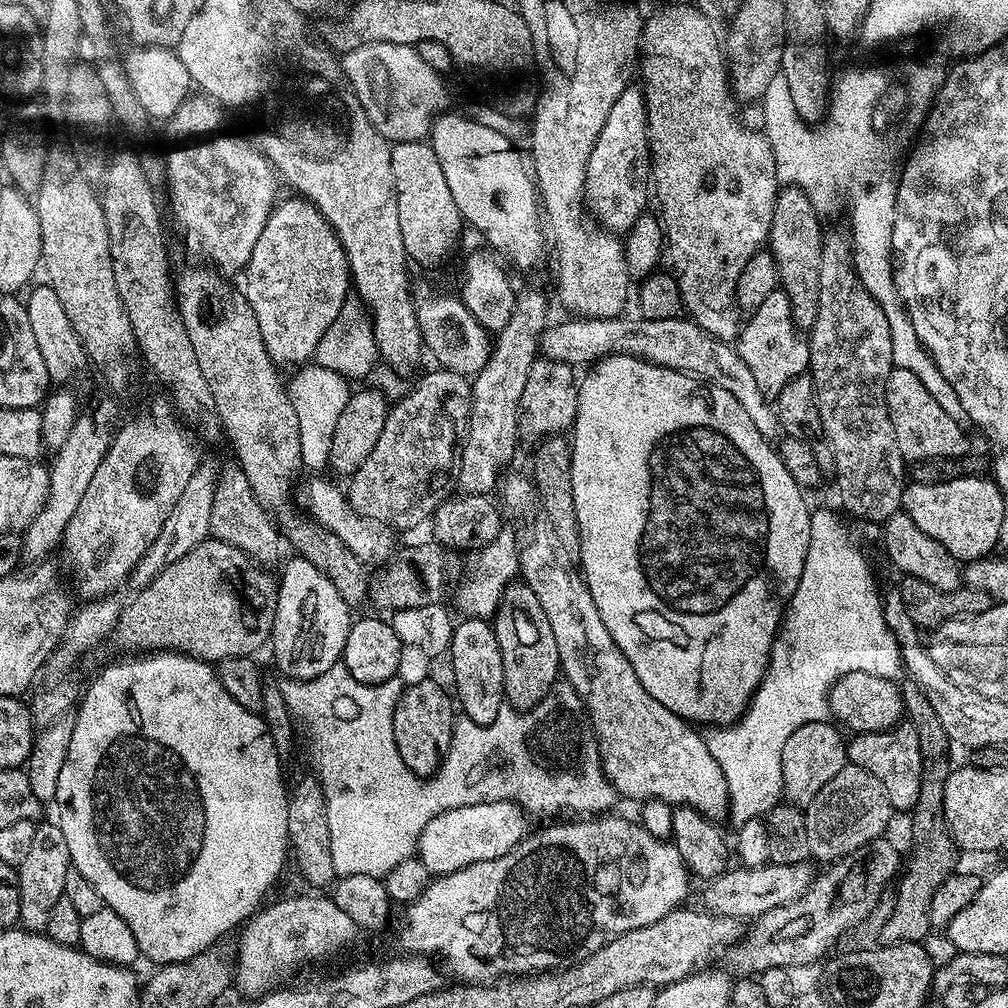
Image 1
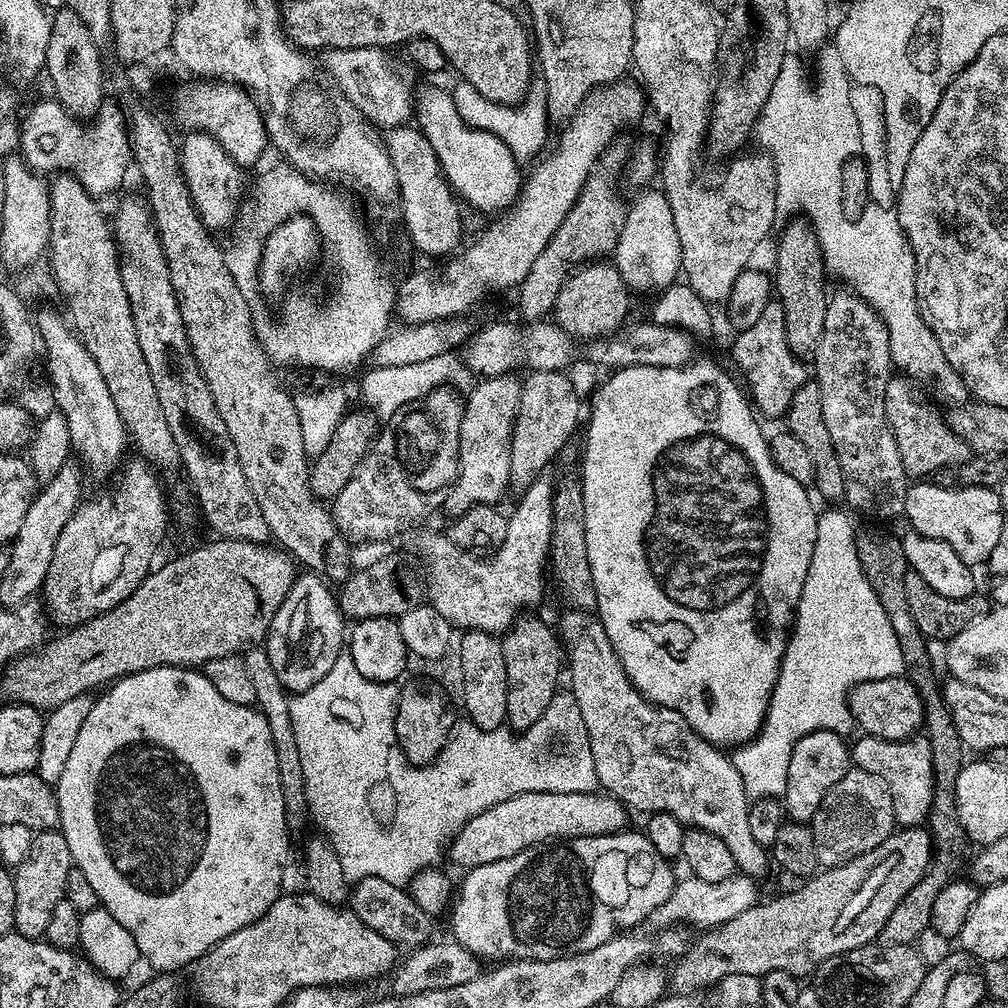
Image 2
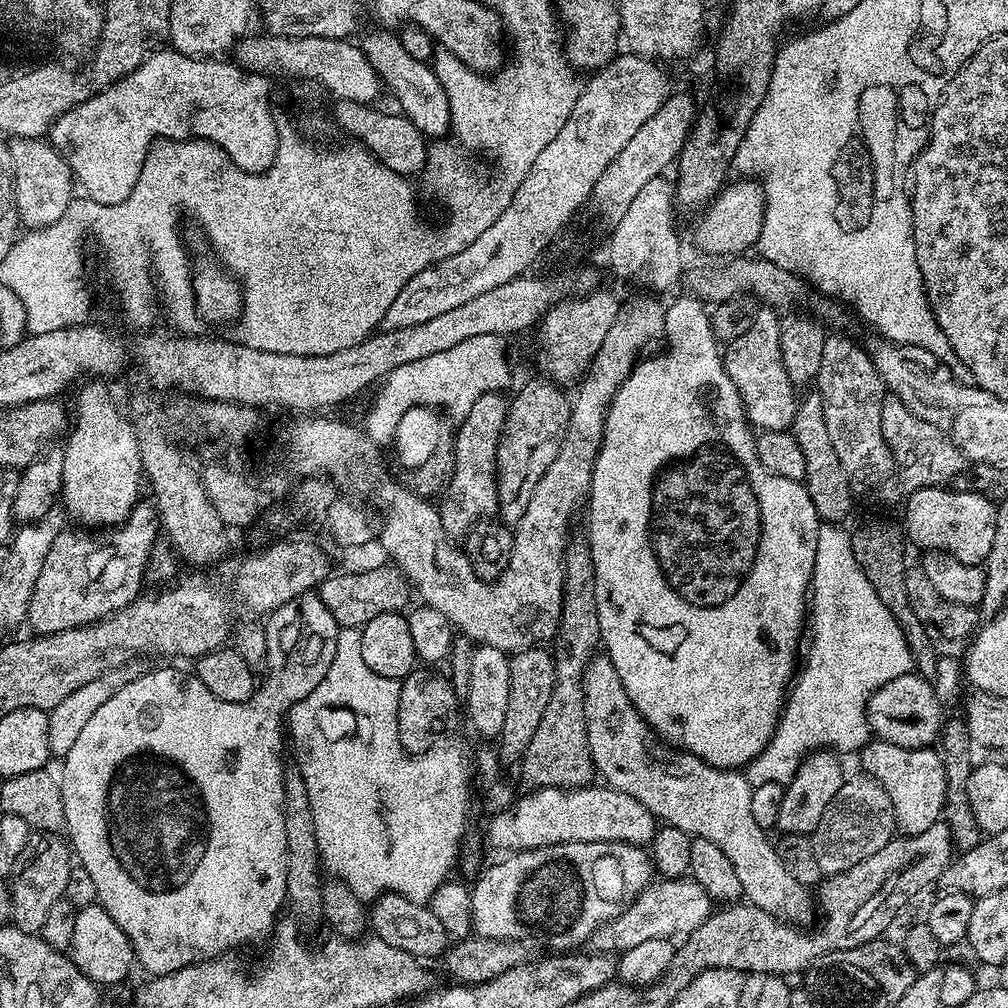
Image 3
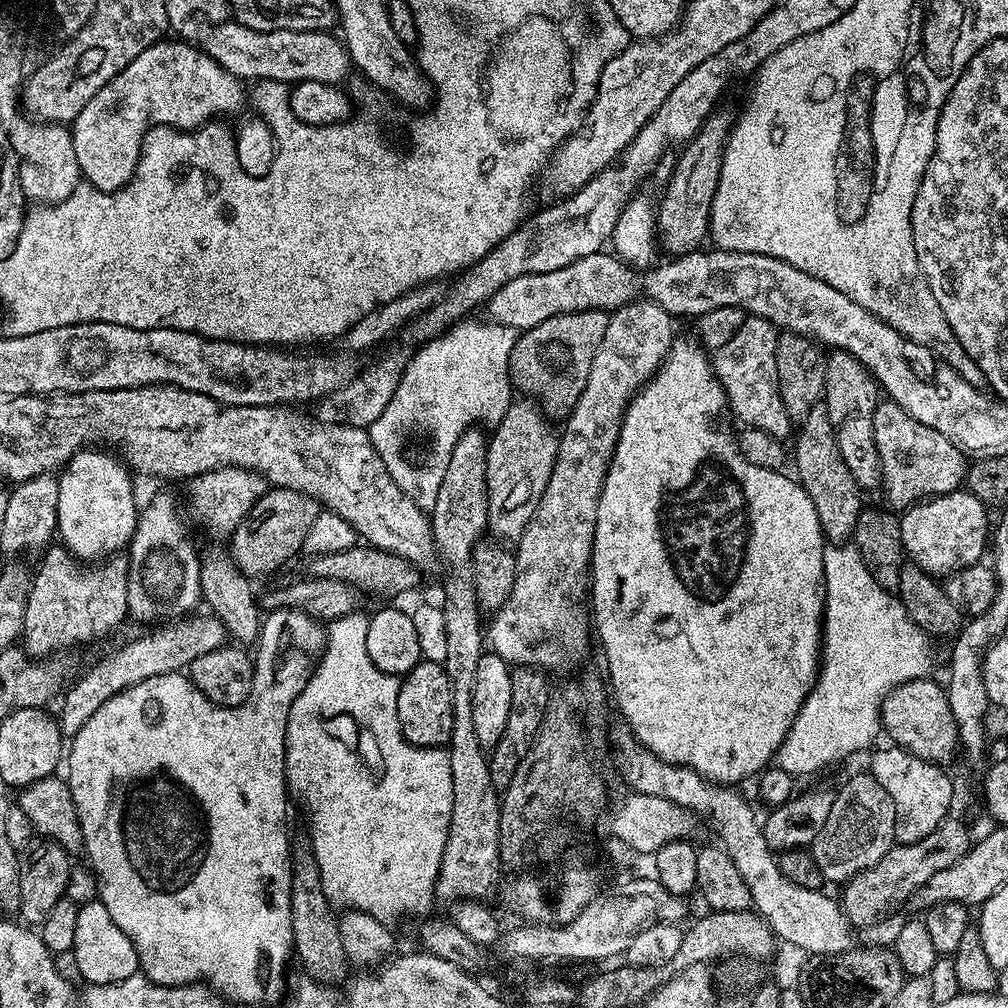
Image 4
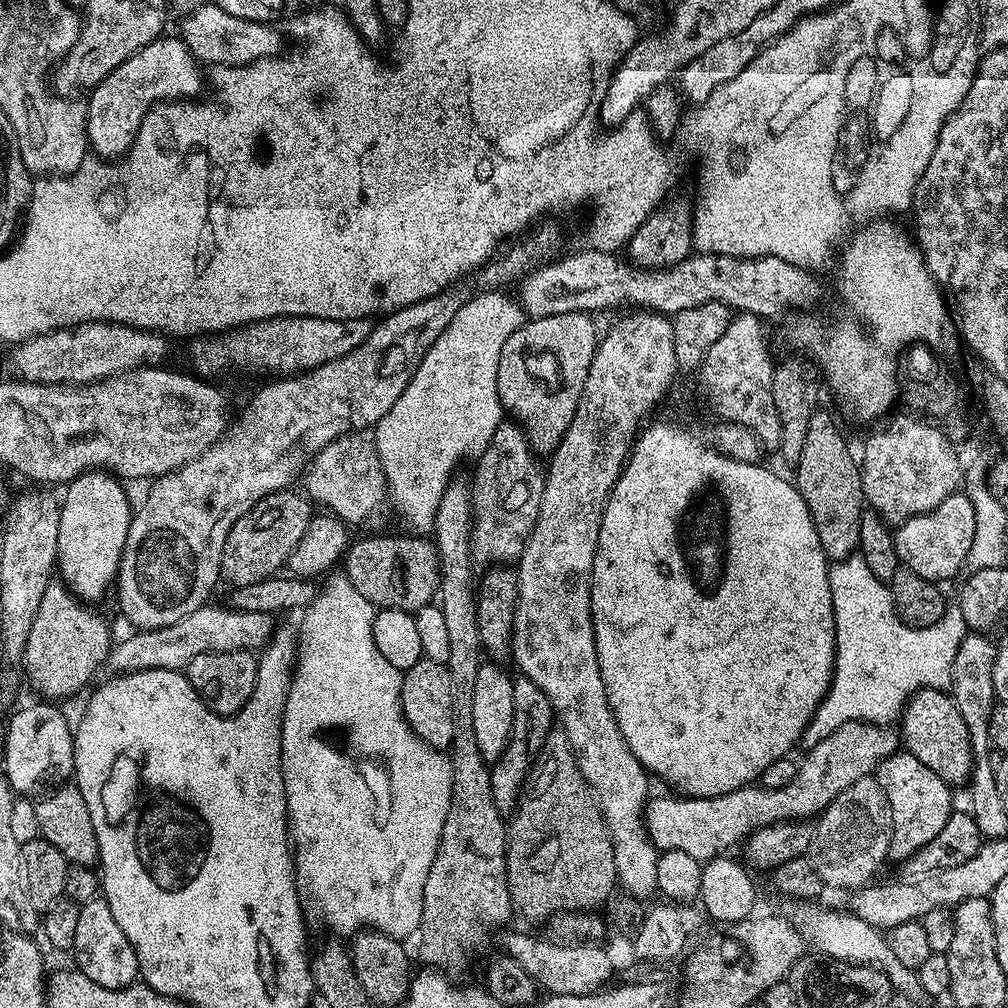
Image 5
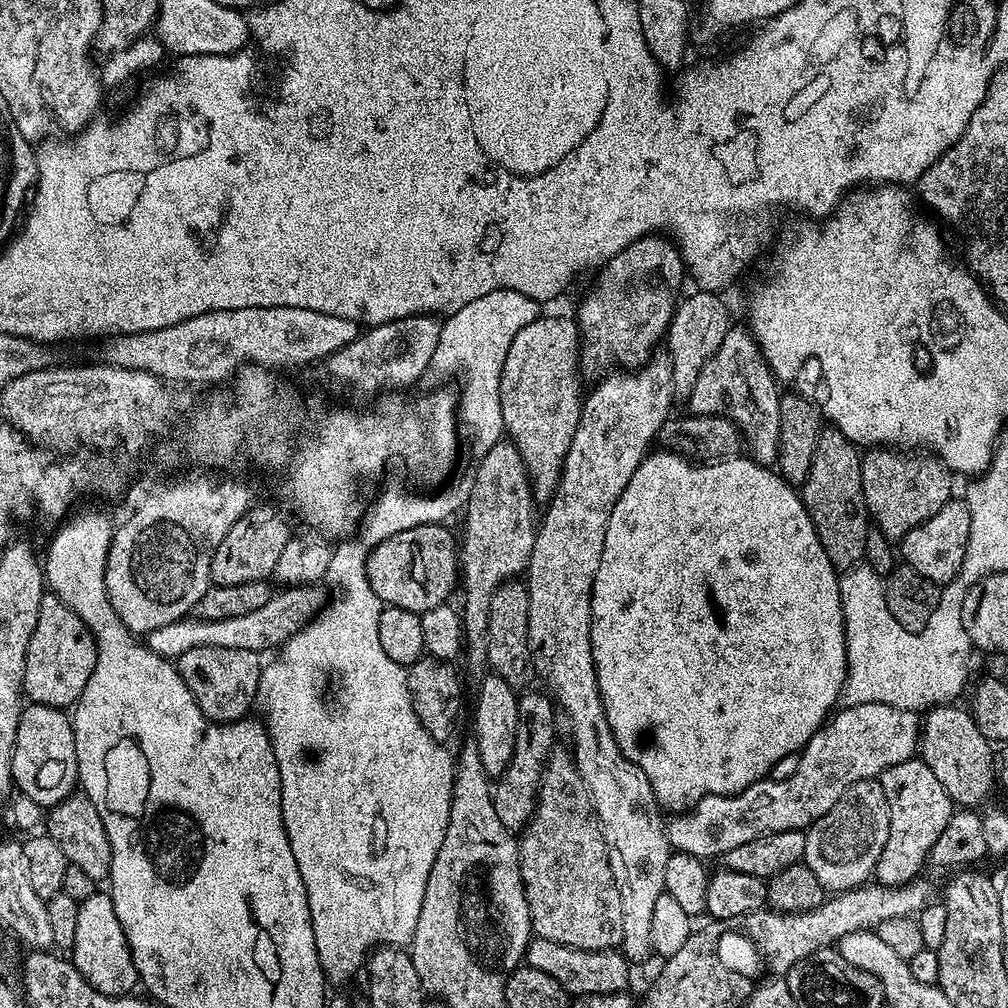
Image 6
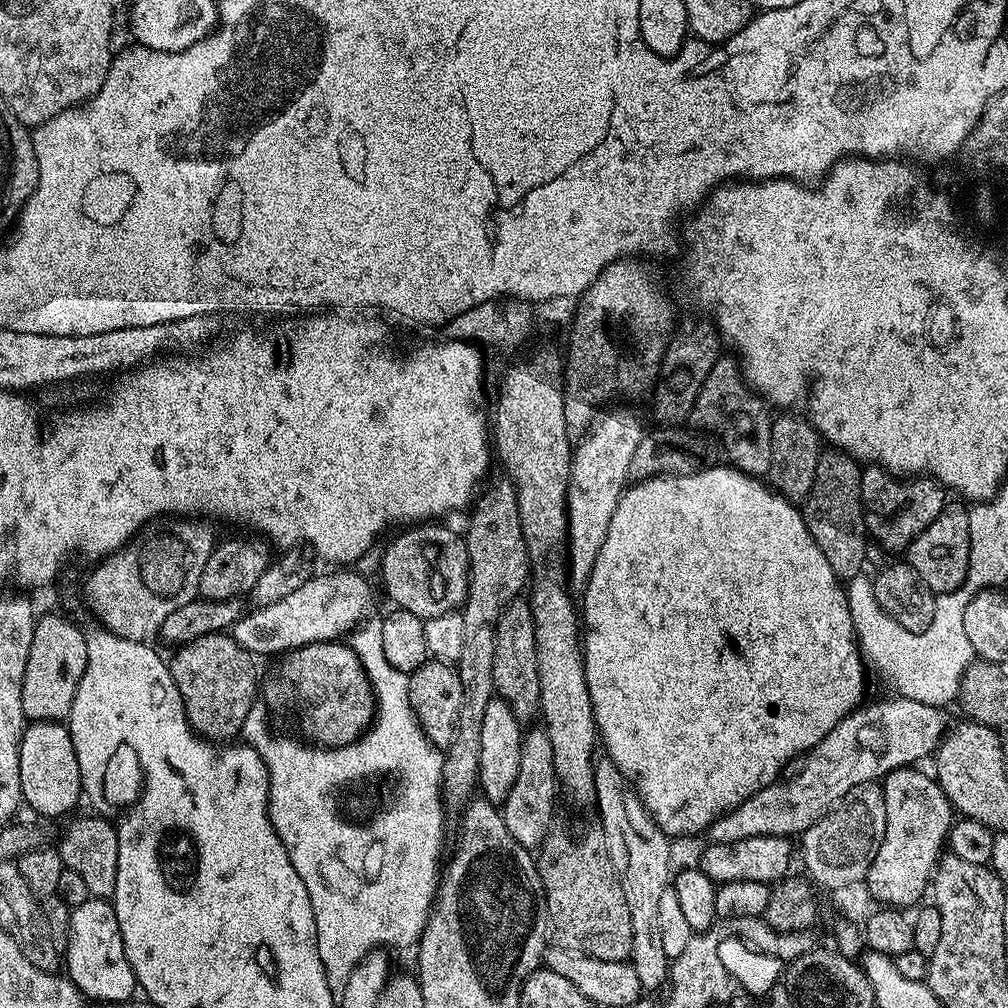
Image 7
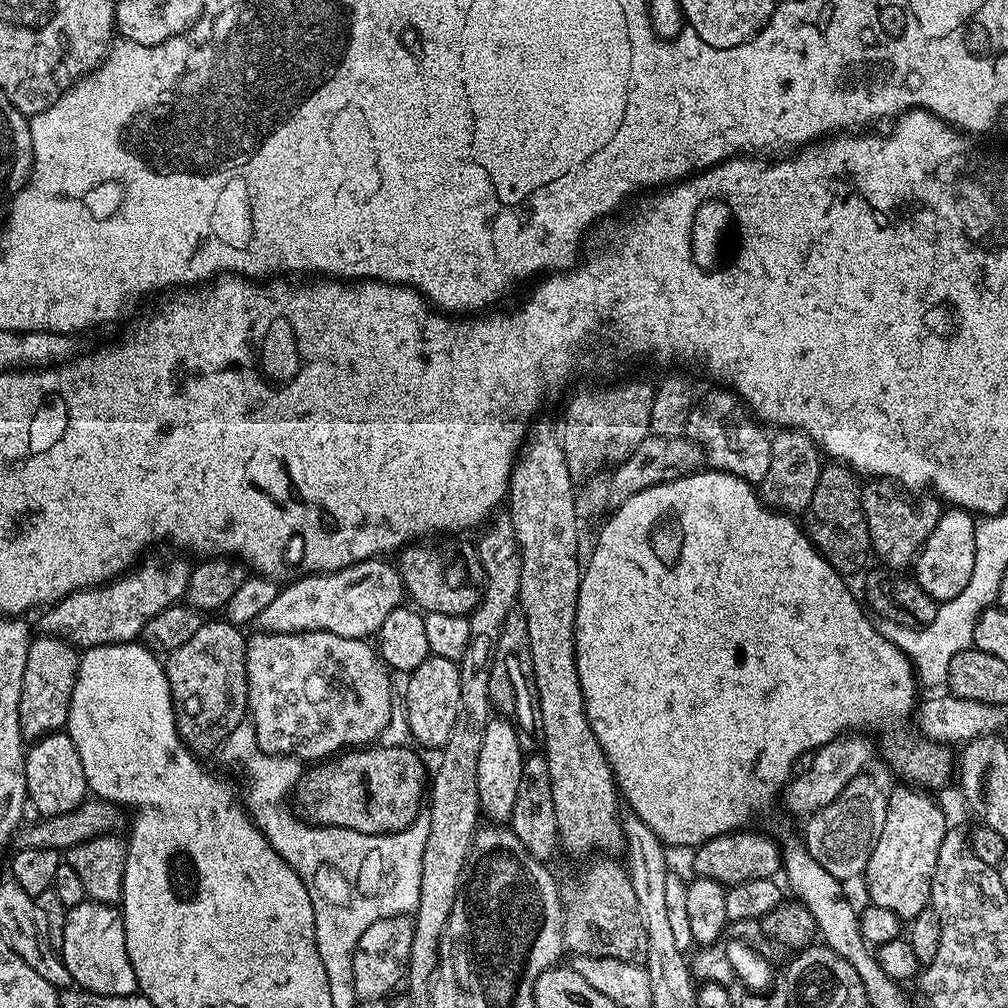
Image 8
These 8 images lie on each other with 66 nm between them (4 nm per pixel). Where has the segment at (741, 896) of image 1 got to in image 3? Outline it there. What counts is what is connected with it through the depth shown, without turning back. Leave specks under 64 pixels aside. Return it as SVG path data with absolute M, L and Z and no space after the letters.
M691 878L682 880L661 879L660 884L649 883L636 895L636 899L610 922L598 926L590 941L591 951L605 954L619 954L648 942L650 938L672 938L675 932L687 934L698 930L702 922L714 911L714 901Z

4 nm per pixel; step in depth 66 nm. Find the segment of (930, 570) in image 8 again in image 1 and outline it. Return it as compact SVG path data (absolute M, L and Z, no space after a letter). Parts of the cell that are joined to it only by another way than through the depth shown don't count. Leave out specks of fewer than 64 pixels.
M960 476L954 482L941 484L905 483L901 509L914 518L914 526L922 530L922 534L930 534L934 542L942 542L956 560L971 562L997 551L1006 502L995 479Z

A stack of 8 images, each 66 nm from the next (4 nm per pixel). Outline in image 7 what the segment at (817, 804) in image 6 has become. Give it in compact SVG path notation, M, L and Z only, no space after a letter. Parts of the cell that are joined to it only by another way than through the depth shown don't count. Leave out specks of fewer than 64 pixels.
M897 696L890 698L862 704L846 718L842 718L842 722L838 722L838 726L834 726L834 730L830 730L830 734L826 734L826 738L822 738L822 742L815 744L803 757L804 765L789 780L777 779L775 784L758 790L750 798L746 798L746 802L718 817L707 828L707 839L711 842L732 842L738 838L754 836L799 837L810 830L810 826L814 826L814 822L826 815L841 798L850 794L854 786L879 781L894 769L915 765L920 762L918 760L933 755L950 724L947 711L913 699Z

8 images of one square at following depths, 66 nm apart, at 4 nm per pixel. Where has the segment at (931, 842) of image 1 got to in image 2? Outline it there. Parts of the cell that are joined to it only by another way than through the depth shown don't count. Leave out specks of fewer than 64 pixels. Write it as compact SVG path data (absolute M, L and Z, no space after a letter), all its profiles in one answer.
M916 685L916 692L919 694L924 706L924 737L930 742L932 761L934 762L935 784L934 801L931 803L931 814L926 821L928 830L932 833L933 856L932 865L926 874L914 884L909 894L902 898L901 902L894 908L887 919L886 926L880 932L879 941L888 945L906 945L915 943L918 934L922 930L931 927L929 922L930 913L934 906L934 900L944 885L948 884L959 872L964 864L967 863L968 848L970 841L965 833L961 822L957 817L956 806L956 784L958 774L961 773L966 757L957 728L954 726L953 718L945 706L943 696L932 696L926 698L922 696L924 690Z

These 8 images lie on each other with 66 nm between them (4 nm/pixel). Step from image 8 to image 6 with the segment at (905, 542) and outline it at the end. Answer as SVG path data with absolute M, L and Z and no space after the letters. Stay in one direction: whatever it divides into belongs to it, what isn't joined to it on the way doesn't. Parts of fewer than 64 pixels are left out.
M872 446L861 455L860 465L862 494L871 523L888 541L903 540L910 530L914 530L914 526L926 522L926 518L934 518L934 514L938 514L938 510L953 499L953 473L935 455L897 450L892 446Z

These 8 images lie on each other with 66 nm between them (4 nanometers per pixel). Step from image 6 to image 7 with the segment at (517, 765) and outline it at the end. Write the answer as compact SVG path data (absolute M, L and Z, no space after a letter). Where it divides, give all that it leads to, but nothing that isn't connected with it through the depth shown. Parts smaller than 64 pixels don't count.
M543 727L532 728L523 733L518 758L518 778L514 778L514 786L510 786L510 794L502 801L502 811L506 830L514 834L523 848L539 849L550 829L553 827L552 803L558 793L558 781L554 770L554 746L550 746L550 738Z

